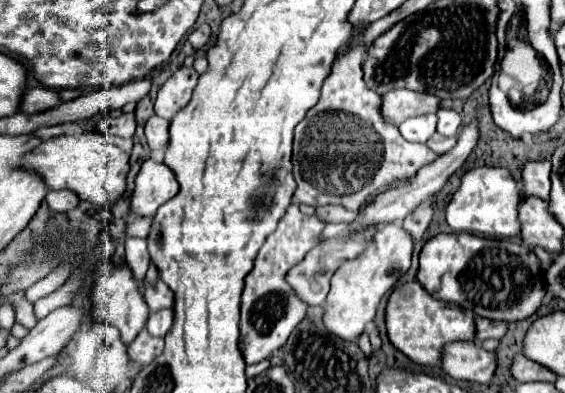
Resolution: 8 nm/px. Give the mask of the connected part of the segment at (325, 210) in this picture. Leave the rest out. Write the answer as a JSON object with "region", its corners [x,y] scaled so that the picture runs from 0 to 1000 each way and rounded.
{"region":[[[566,524],[563,529],[563,545],[577,560],[577,565],[584,565],[584,570],[591,570],[591,565],[627,565],[630,560],[630,550],[634,550],[634,539],[623,539],[623,534],[612,534],[609,524]]]}

